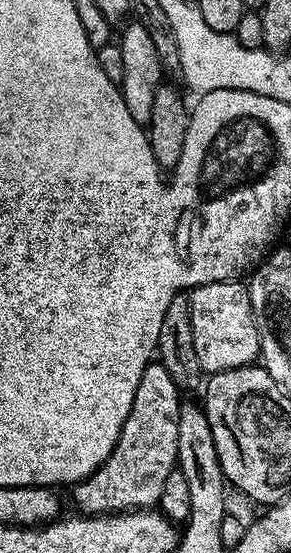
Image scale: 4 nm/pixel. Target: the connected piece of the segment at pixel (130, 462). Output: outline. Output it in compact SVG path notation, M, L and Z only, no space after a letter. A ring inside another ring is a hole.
M153 361L142 373L122 433L106 461L95 473L71 488L77 512L88 517L119 513L129 509L152 509L162 497L166 477L177 470L178 413L182 392L166 369Z

